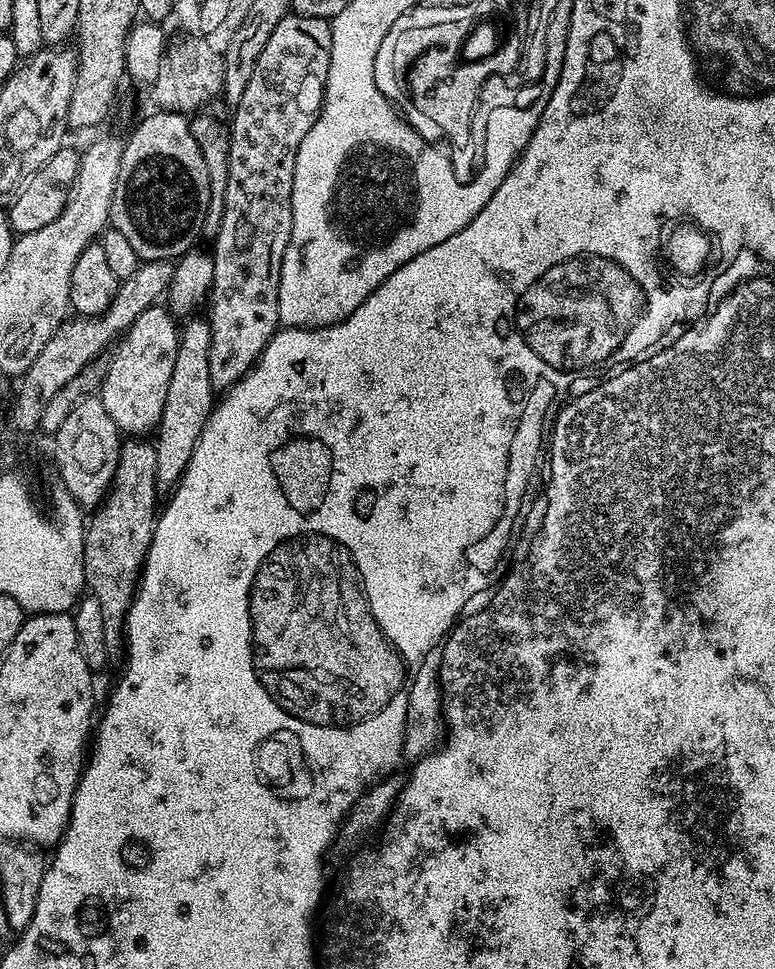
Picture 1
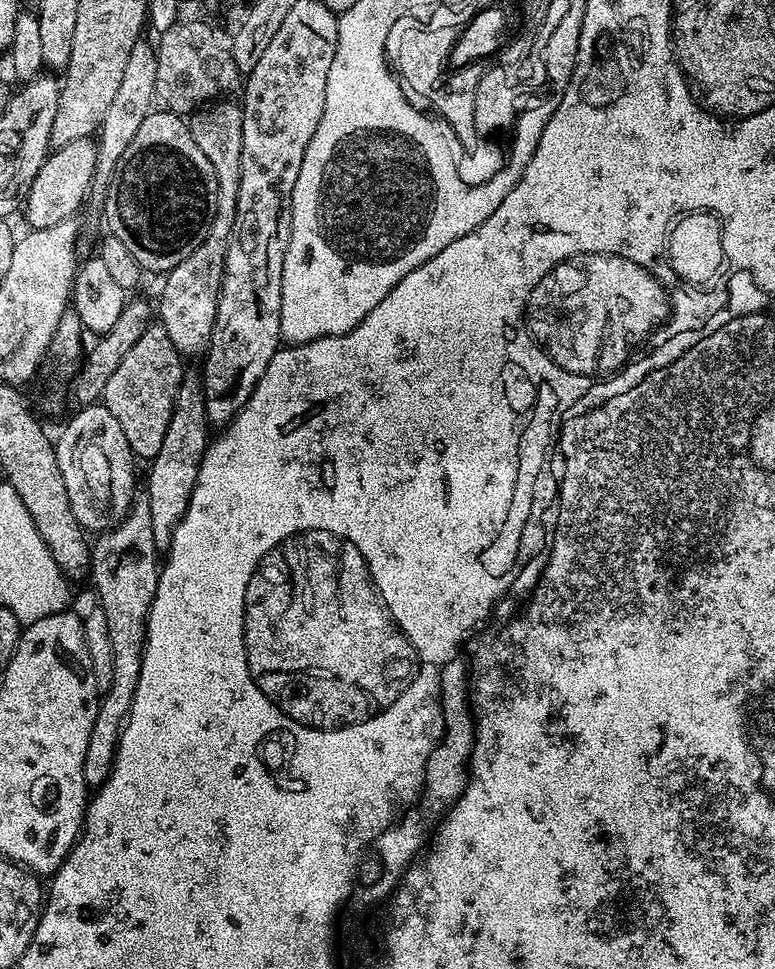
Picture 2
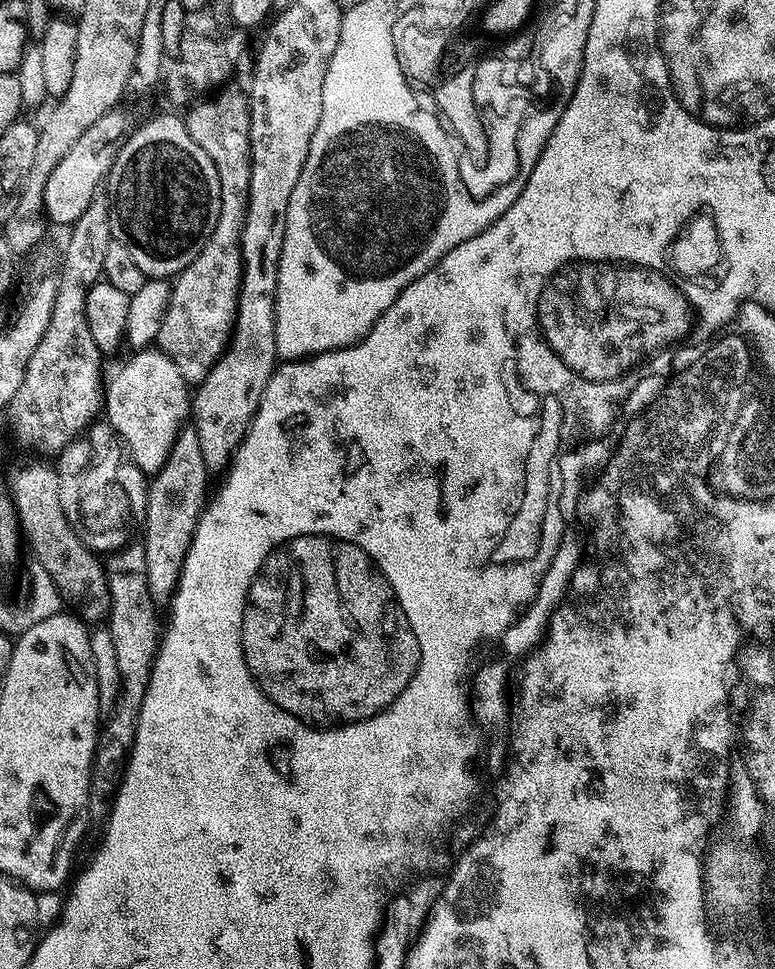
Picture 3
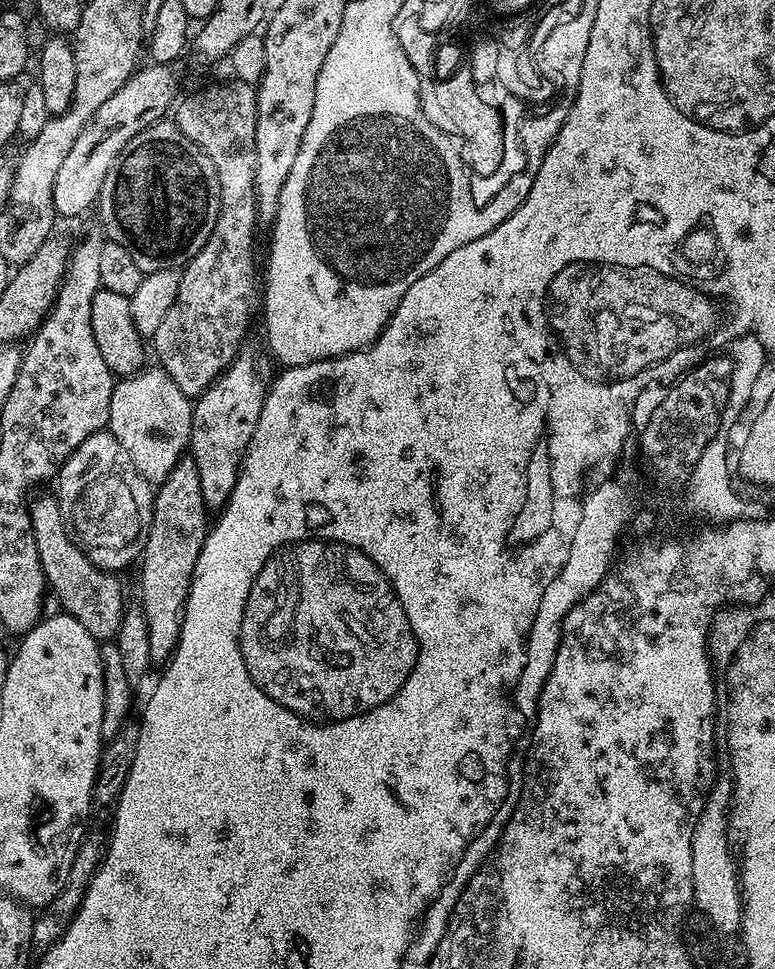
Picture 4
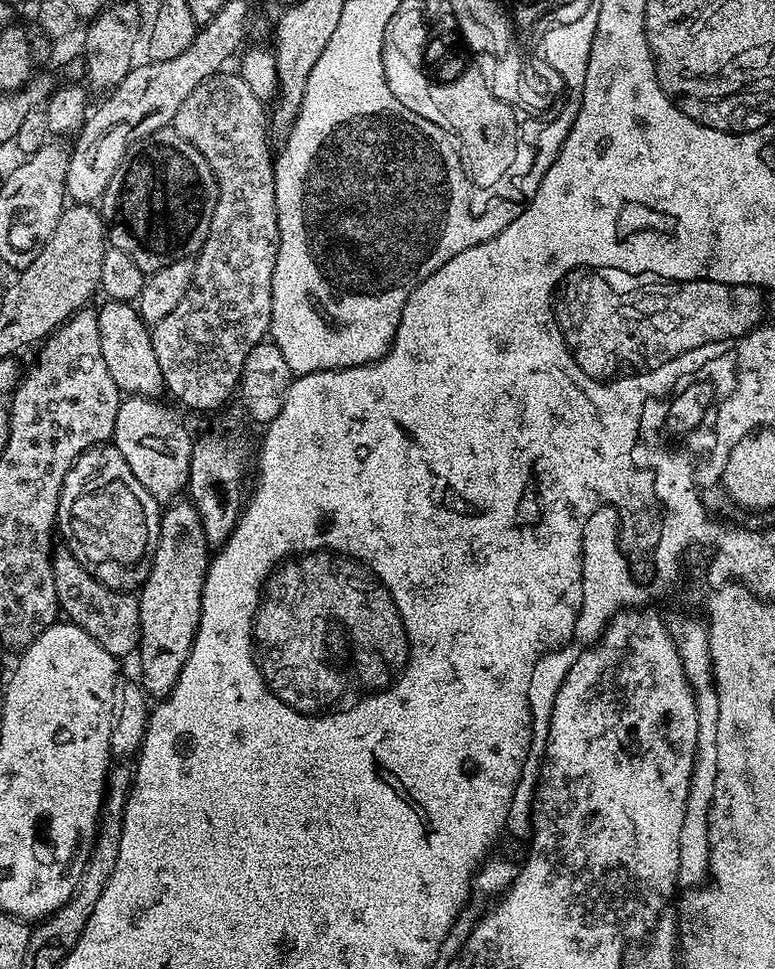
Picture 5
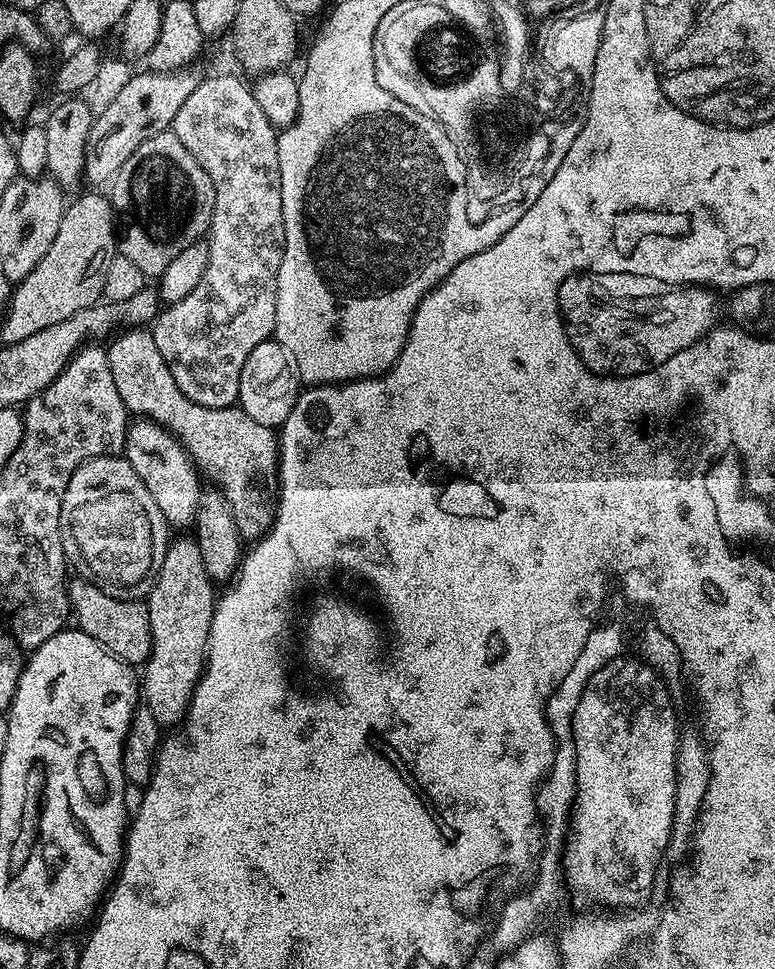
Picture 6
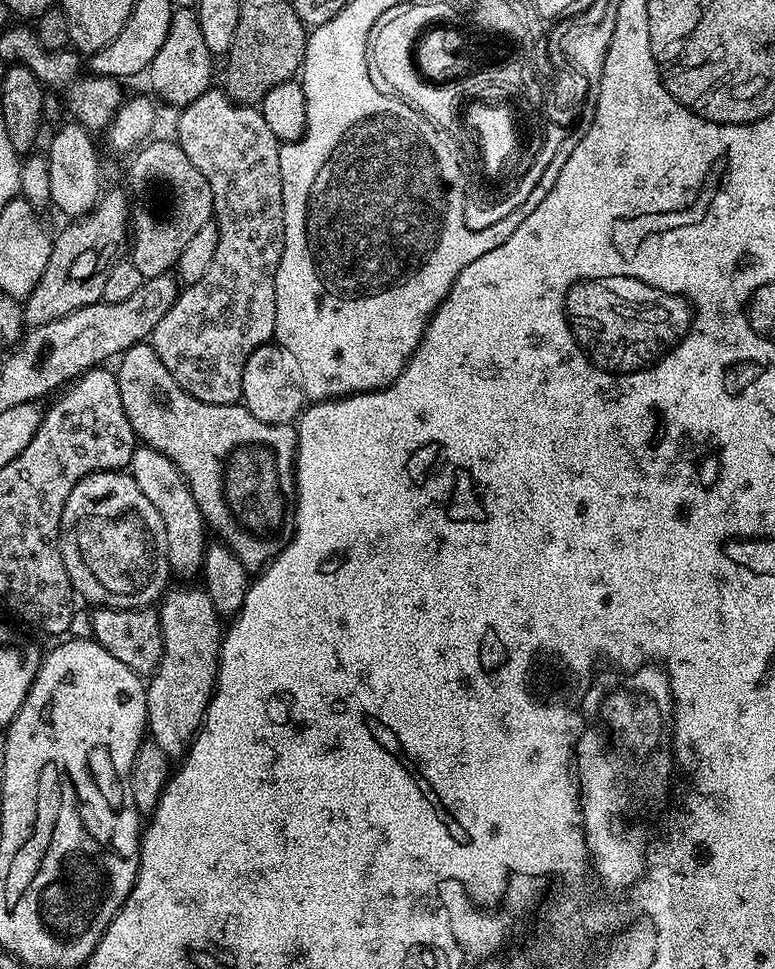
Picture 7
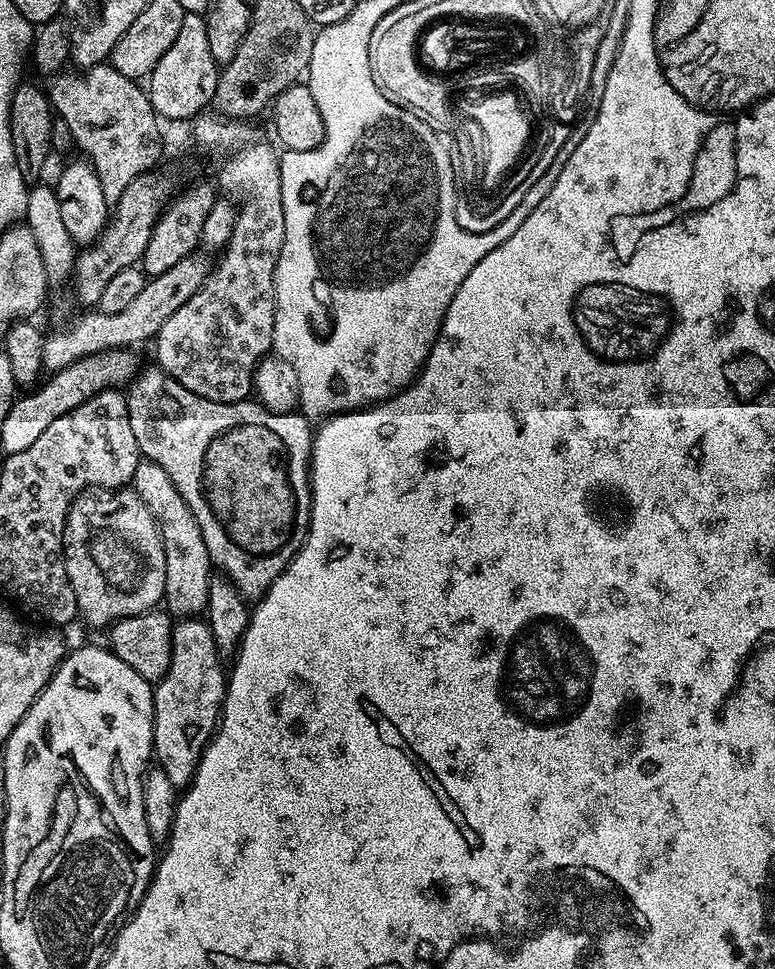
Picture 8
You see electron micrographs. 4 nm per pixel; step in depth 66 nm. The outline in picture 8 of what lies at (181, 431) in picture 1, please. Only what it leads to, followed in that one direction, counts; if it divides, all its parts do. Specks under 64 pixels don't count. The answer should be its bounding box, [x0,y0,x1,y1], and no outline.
[152,618,226,790]

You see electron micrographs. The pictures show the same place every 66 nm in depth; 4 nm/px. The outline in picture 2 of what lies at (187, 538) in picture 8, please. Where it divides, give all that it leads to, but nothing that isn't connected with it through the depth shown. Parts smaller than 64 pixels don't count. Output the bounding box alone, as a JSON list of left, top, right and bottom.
[102,326,186,462]

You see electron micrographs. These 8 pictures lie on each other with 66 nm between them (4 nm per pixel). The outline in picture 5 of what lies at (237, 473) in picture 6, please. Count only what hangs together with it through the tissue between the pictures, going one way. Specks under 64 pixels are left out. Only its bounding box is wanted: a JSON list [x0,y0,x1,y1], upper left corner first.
[96,300,165,397]

